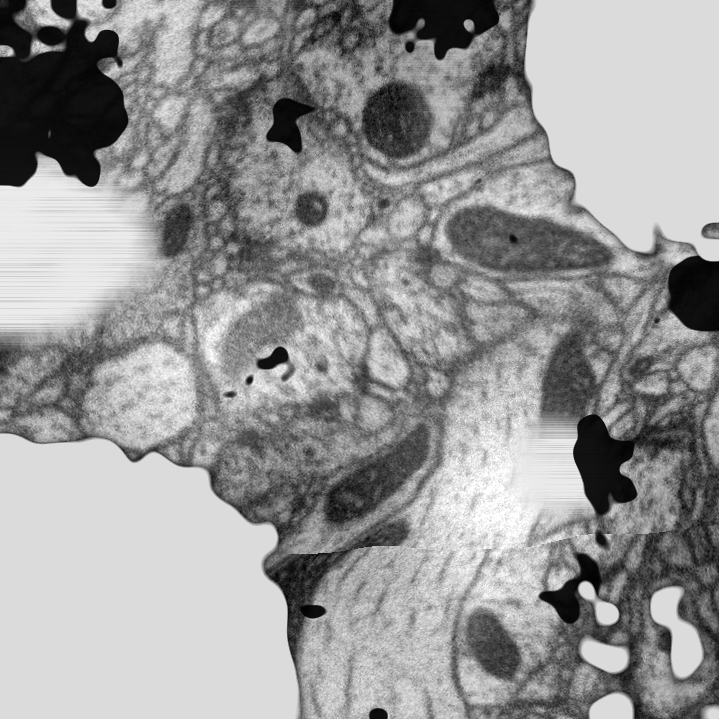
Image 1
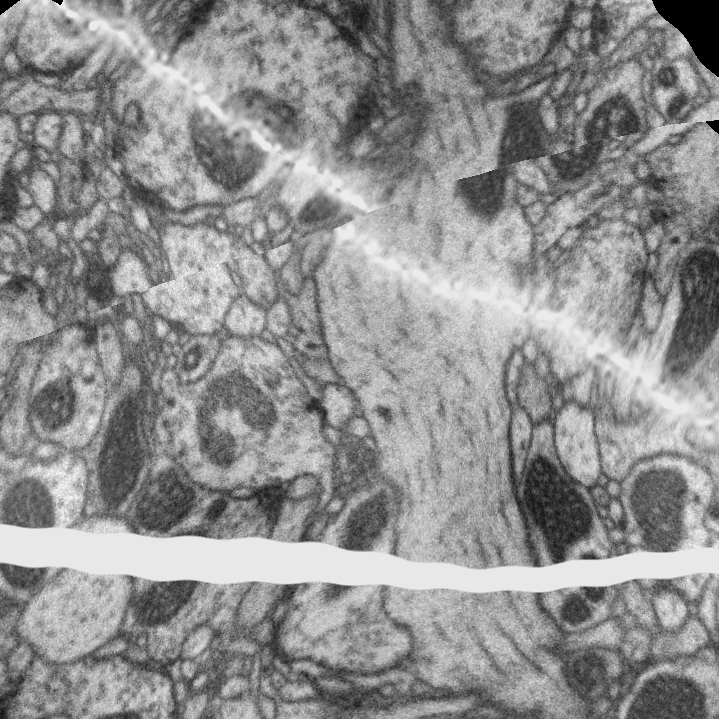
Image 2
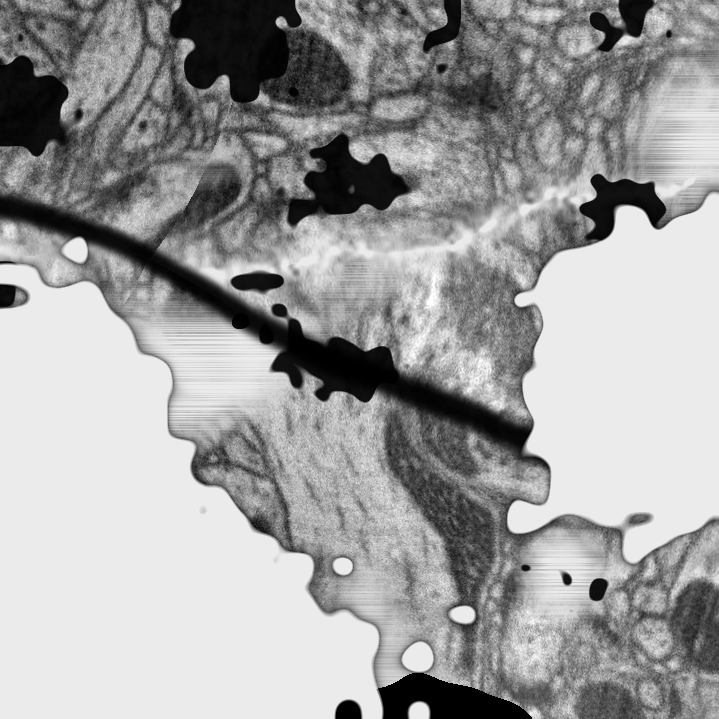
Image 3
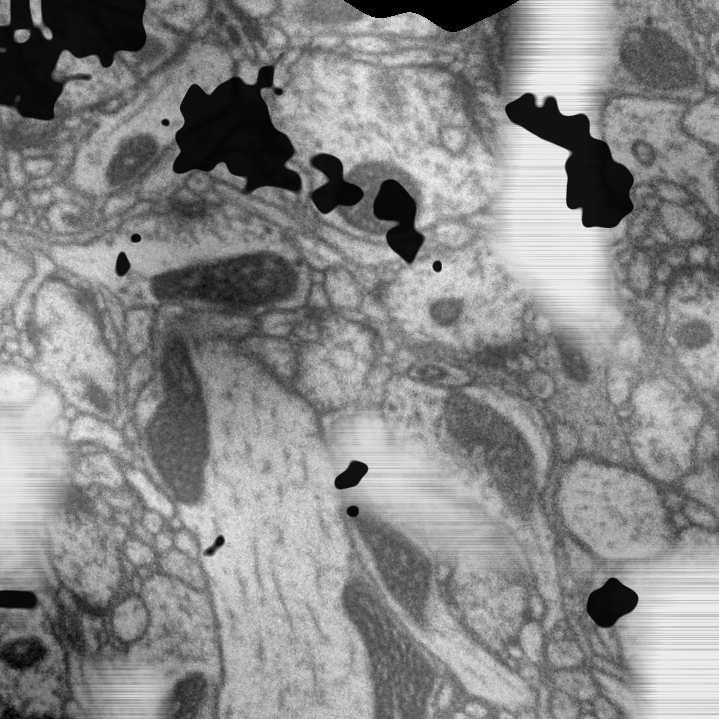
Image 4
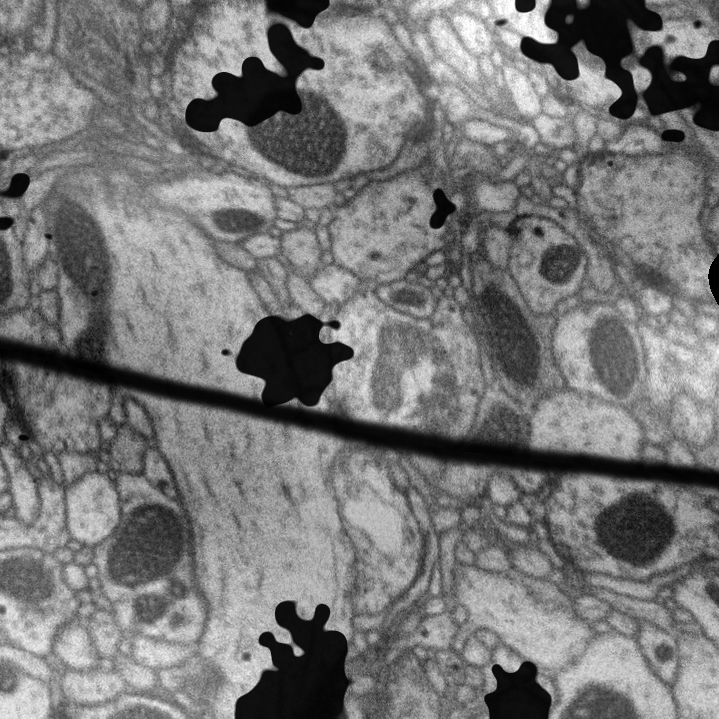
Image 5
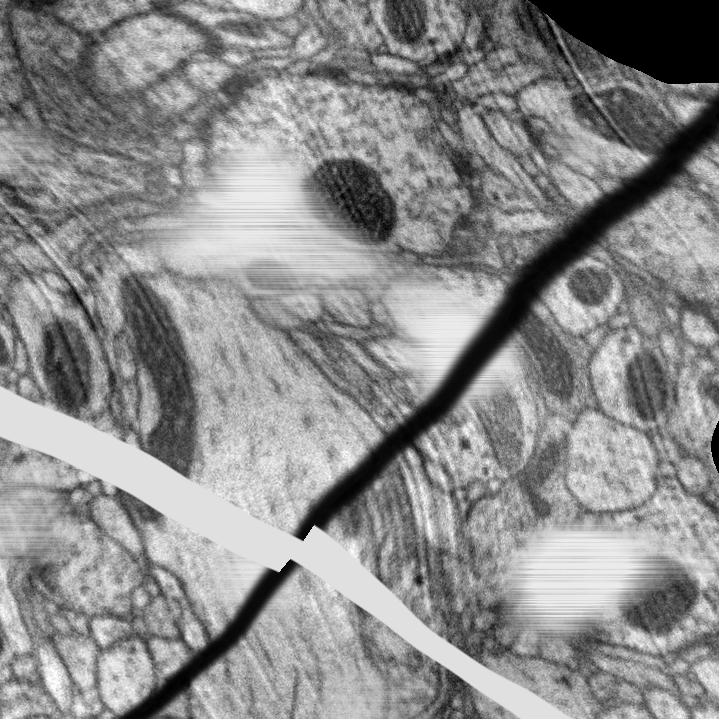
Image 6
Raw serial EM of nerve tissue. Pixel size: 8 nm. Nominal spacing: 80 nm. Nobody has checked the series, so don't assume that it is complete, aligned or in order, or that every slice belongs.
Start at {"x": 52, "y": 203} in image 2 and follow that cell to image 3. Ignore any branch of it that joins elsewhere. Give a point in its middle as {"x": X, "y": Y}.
{"x": 576, "y": 39}

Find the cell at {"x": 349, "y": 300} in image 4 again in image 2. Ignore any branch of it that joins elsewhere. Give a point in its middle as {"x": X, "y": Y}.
{"x": 256, "y": 274}

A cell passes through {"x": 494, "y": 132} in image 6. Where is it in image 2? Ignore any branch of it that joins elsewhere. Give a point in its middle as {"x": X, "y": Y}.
{"x": 46, "y": 134}

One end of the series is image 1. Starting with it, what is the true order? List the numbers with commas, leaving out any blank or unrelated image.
1, 4, 3, 6, 5, 2

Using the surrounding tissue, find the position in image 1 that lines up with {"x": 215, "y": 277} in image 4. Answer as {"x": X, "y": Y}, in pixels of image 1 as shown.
{"x": 538, "y": 245}

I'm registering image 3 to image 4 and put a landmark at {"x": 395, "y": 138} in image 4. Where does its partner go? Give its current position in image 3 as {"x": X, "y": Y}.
{"x": 303, "y": 6}

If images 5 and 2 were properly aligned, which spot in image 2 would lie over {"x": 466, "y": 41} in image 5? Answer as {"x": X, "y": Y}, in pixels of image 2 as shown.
{"x": 64, "y": 140}

